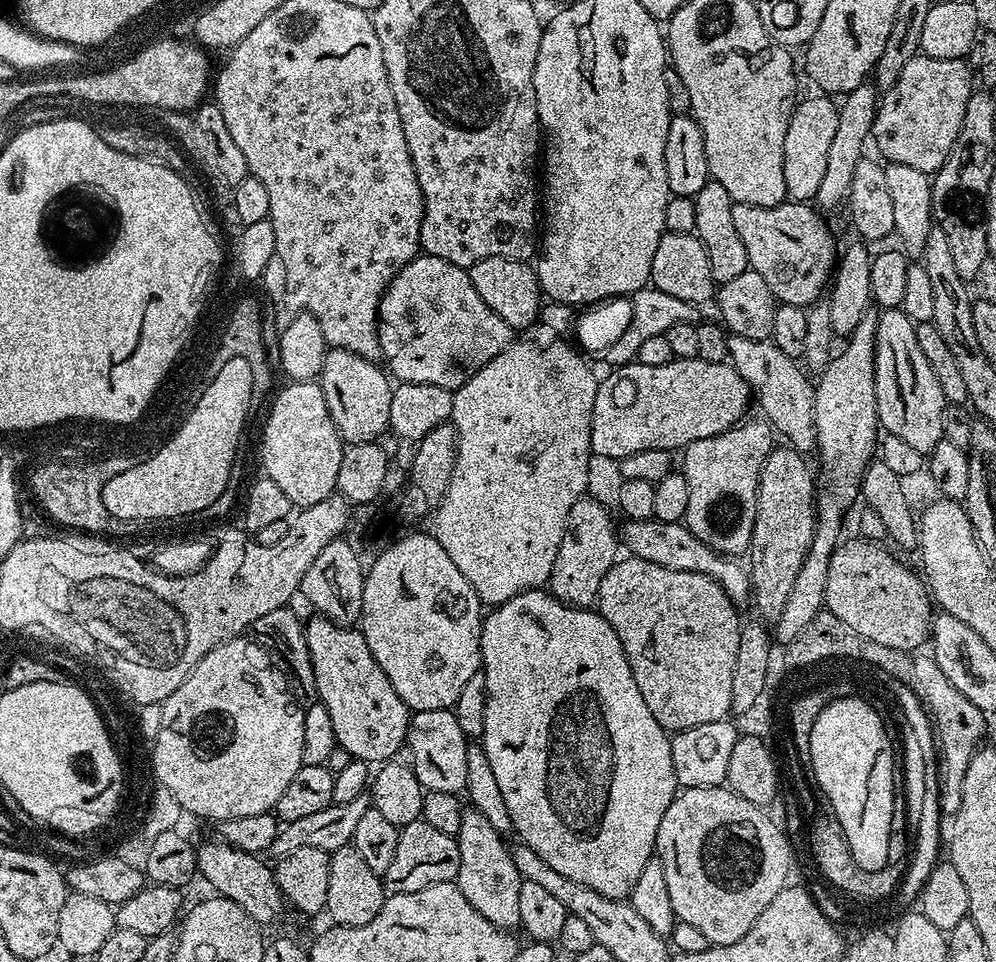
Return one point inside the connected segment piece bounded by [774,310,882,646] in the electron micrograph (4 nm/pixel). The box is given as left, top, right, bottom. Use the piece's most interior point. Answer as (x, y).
(845, 415)

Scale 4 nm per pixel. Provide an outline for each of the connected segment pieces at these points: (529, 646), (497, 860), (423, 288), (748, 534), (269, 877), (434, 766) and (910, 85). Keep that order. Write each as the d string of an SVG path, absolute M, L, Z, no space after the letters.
M544 590L523 592L506 602L495 605L492 612L483 617L480 630L480 663L486 678L486 730L482 743L486 750L486 758L490 758L490 766L494 770L494 779L498 781L498 790L502 790L502 798L506 802L506 810L510 810L510 818L515 835L542 862L547 862L558 874L566 874L566 878L574 878L574 882L582 882L582 886L590 886L606 898L622 900L631 897L634 882L638 882L638 874L642 874L642 866L656 851L656 831L658 822L662 822L662 814L666 814L666 806L675 798L678 791L674 762L670 758L672 741L669 733L660 725L658 718L650 714L650 706L646 706L642 694L638 691L638 682L634 682L634 674L630 670L630 662L622 650L622 642L618 642L618 634L614 634L614 626L600 616L599 611L586 608L574 608L571 604L562 604L555 596Z
M475 810L465 811L462 826L455 836L460 851L460 865L454 883L460 887L462 894L466 894L466 902L482 914L488 922L505 930L520 928L520 915L518 914L518 892L522 877L518 866L514 866L509 845L504 845L505 837L490 821Z
M428 253L416 256L409 264L402 266L402 270L384 291L380 300L378 334L383 363L397 381L442 386L448 391L464 385L486 362L508 348L516 336L515 329L482 301L467 269L446 259L434 258Z
M748 418L735 428L683 449L682 474L690 486L690 506L686 506L683 523L706 546L724 556L736 558L741 555L739 552L747 553L752 547L760 471L774 447L772 436L774 429L768 420Z
M219 838L208 840L196 848L196 867L199 875L213 888L213 893L232 899L261 926L272 924L286 909L283 892L271 867L263 864L259 855L238 850L233 844L226 844Z
M443 708L411 713L406 748L412 751L410 763L425 792L464 792L469 743L469 737L462 734L462 726L458 726L455 711Z
M917 54L902 67L898 80L879 97L876 106L876 117L872 127L871 143L881 152L885 161L893 164L914 166L914 170L922 170L934 174L946 162L950 150L954 146L954 138L958 138L958 130L962 130L962 117L966 115L966 102L974 91L974 72L964 60L950 58L930 58Z

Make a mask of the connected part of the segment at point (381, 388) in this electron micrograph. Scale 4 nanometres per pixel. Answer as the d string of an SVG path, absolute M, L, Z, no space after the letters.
M329 347L318 383L341 440L349 445L376 442L383 432L389 431L390 398L394 384L389 373L377 361L362 358L350 350Z

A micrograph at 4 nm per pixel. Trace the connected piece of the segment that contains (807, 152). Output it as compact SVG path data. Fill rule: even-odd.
M815 94L809 100L801 99L792 109L790 126L786 130L782 174L786 178L787 199L792 202L812 202L818 194L818 186L826 175L826 157L830 141L838 126L840 109L835 99ZM833 100L833 101L832 101Z

